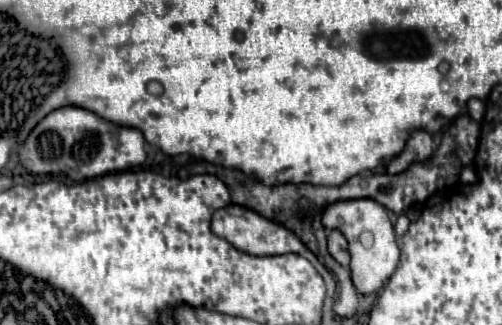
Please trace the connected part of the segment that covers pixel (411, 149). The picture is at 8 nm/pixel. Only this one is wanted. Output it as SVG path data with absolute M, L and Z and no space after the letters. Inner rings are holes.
M416 129L410 133L404 149L400 155L396 155L386 171L388 173L402 173L402 169L408 169L408 165L412 165L414 161L426 161L426 157L430 157L432 153L432 135L424 129Z

